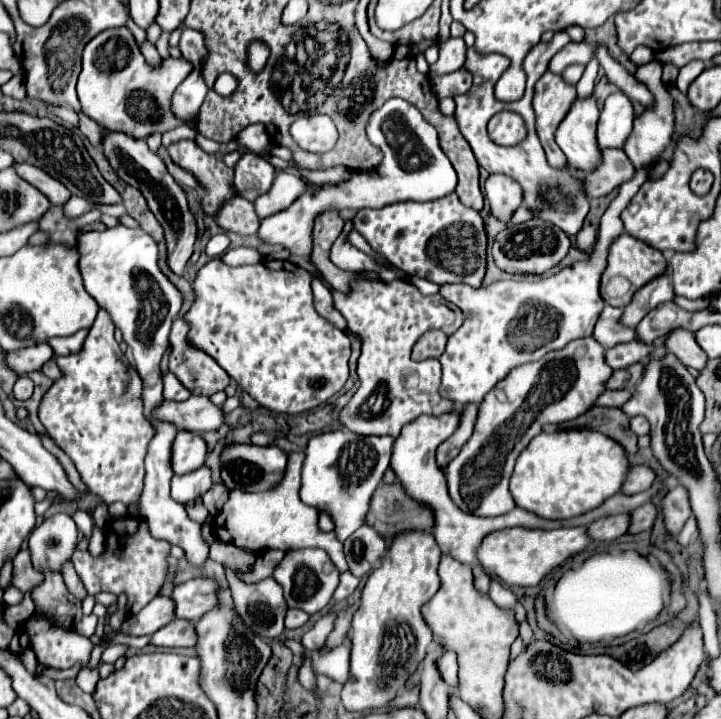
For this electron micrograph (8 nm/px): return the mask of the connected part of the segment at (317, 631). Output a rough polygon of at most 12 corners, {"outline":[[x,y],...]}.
{"outline":[[334,613],[324,615],[304,637],[306,651],[320,649],[332,631]]}

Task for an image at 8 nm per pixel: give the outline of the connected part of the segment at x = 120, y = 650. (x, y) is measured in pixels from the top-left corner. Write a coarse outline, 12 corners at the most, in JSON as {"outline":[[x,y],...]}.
{"outline":[[110,645],[102,661],[116,661],[126,655],[128,645]]}

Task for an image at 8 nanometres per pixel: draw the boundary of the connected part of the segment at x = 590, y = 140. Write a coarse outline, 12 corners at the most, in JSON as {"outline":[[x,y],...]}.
{"outline":[[594,97],[576,99],[558,129],[568,165],[590,173],[602,161]]}

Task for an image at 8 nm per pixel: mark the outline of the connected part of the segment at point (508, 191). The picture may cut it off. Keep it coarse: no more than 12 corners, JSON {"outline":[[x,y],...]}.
{"outline":[[490,175],[484,191],[492,215],[510,223],[522,187],[508,175]]}

